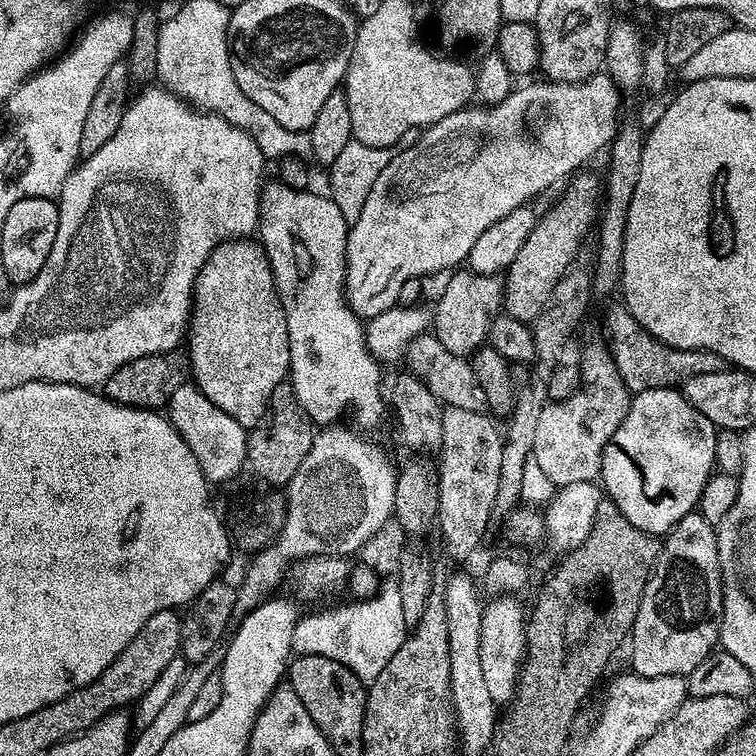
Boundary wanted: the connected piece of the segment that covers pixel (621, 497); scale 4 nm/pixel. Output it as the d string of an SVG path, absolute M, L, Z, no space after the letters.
M675 387L648 388L635 393L626 418L622 418L622 426L614 430L610 442L604 447L599 474L603 491L638 530L653 534L671 532L682 518L686 518L699 505L702 490L714 475L717 431L710 418L690 406L683 391Z

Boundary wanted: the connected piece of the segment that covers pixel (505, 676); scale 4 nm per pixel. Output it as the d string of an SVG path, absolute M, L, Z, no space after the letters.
M510 594L493 595L493 600L482 608L482 675L497 706L504 706L516 694L516 685L524 667L524 655L528 653L526 612L520 609L516 598Z

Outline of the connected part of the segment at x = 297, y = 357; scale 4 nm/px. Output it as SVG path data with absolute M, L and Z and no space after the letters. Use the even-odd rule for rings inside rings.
M283 182L265 183L260 189L260 222L258 225L258 240L264 245L264 252L268 256L268 261L272 267L272 273L276 279L276 290L280 293L280 301L286 314L286 326L290 334L290 383L296 392L296 397L300 399L300 405L308 411L308 417L312 419L313 425L332 426L343 412L348 412L353 408L356 411L356 420L364 428L372 428L384 416L384 404L380 401L380 371L381 365L372 357L368 351L367 344L364 343L365 325L361 317L352 313L352 307L344 299L344 275L346 274L346 246L348 245L348 231L350 222L342 218L342 210L332 200L331 195L315 196L312 190L301 190L290 188Z

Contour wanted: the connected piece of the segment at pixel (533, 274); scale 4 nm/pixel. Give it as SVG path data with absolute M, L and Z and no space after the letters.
M580 170L563 185L564 193L545 216L537 219L524 248L506 269L503 311L514 319L533 322L550 303L559 280L577 263L576 255L598 220L598 203L602 198L602 180L592 172Z

